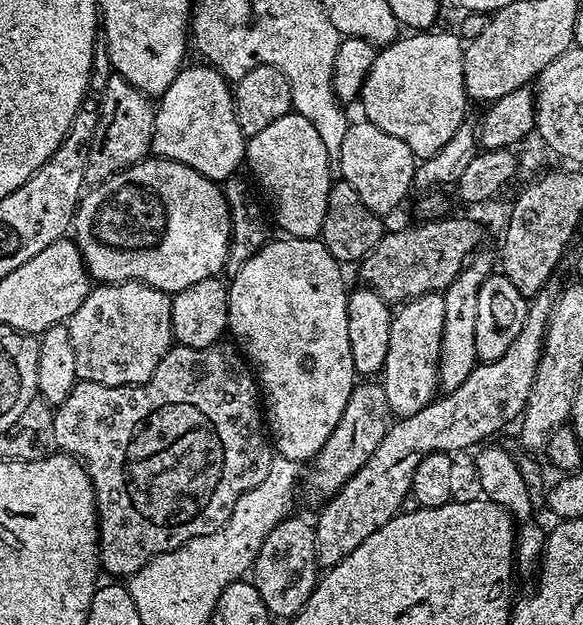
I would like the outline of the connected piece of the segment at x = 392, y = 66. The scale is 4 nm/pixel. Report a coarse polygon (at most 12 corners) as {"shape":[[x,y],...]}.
{"shape":[[409,33],[380,48],[364,118],[418,160],[467,117],[463,39]]}

